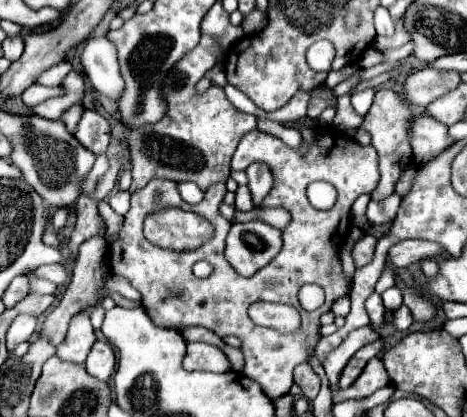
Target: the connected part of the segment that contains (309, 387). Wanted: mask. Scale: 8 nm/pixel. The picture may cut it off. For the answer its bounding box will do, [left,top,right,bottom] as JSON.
[294,363,320,401]

